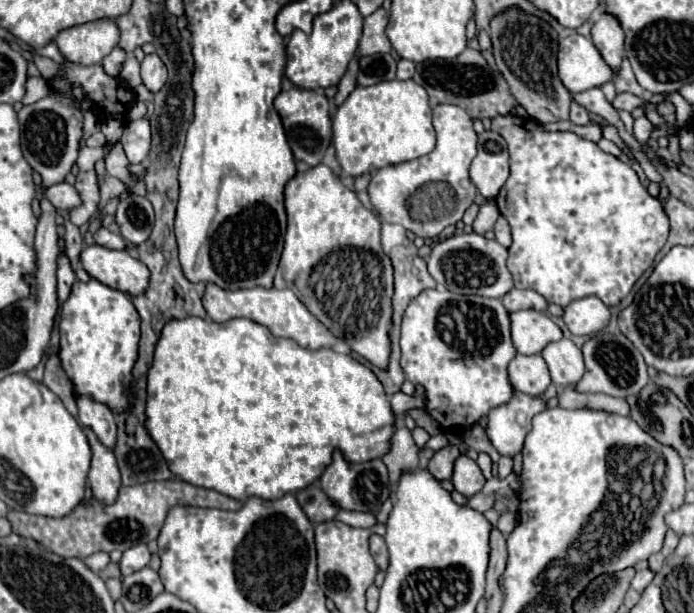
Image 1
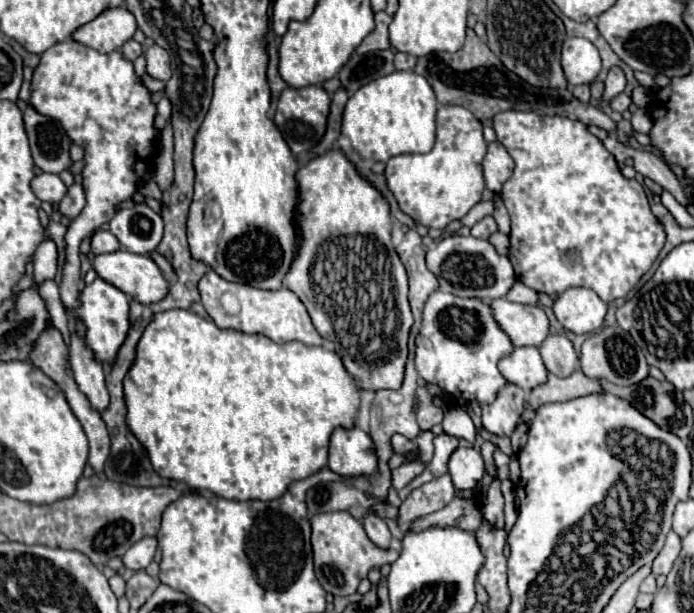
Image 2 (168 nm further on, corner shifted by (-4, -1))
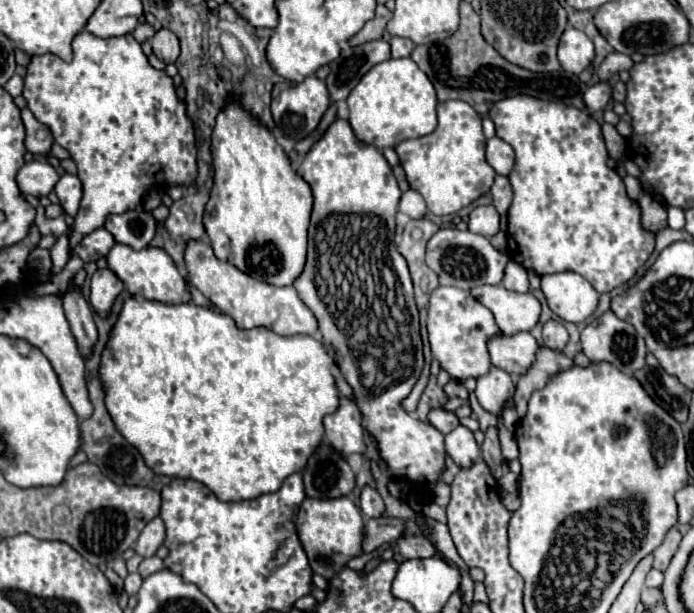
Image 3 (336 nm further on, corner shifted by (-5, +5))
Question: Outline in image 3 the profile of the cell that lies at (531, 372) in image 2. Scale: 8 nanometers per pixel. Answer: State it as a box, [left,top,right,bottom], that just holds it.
[488,332,538,374]

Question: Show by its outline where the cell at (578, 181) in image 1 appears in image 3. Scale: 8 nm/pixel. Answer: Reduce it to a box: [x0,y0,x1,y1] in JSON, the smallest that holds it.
[488,94,656,292]

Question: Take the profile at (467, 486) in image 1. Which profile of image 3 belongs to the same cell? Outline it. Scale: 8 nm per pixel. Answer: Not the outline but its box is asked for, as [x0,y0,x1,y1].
[446,424,480,468]

